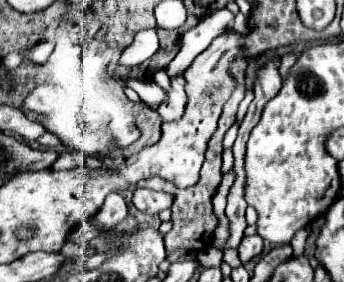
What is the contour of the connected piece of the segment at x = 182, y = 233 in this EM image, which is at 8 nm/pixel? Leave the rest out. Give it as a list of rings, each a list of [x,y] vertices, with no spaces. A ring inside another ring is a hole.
[[[245,48],[239,50],[237,54],[237,60],[231,62],[231,68],[229,72],[233,74],[235,78],[235,90],[231,94],[231,98],[225,102],[223,106],[223,112],[221,112],[221,118],[219,118],[219,126],[213,134],[213,138],[209,140],[209,146],[207,146],[207,152],[205,152],[205,162],[203,162],[203,168],[201,168],[201,180],[195,188],[189,188],[189,190],[179,190],[177,186],[173,186],[171,182],[163,180],[163,178],[149,178],[149,180],[141,180],[137,186],[141,188],[151,188],[151,190],[163,190],[163,192],[171,192],[175,196],[175,202],[173,202],[173,228],[169,234],[165,234],[165,246],[169,252],[173,250],[189,250],[189,252],[199,252],[203,248],[207,248],[211,244],[211,236],[219,224],[219,218],[215,216],[213,212],[213,204],[211,204],[211,198],[215,196],[219,184],[221,184],[221,140],[225,136],[225,132],[229,130],[229,126],[233,124],[235,120],[235,114],[237,114],[237,106],[239,102],[243,100],[245,96],[245,70],[247,70],[247,60],[245,60]]]

